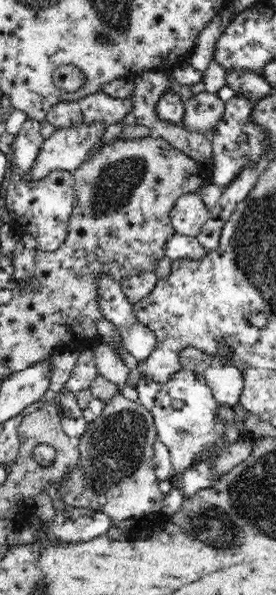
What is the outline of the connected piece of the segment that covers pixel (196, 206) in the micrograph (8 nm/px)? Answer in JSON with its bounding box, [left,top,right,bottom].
[170,177,211,238]

